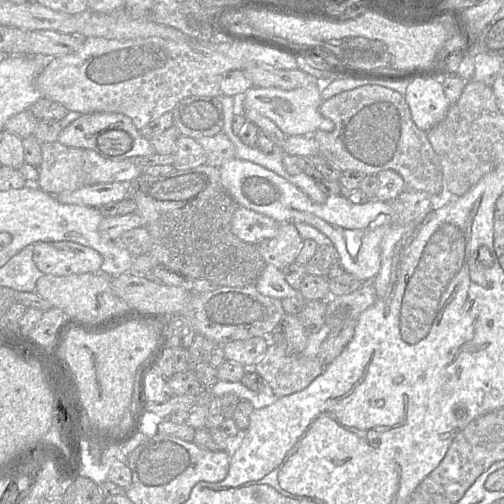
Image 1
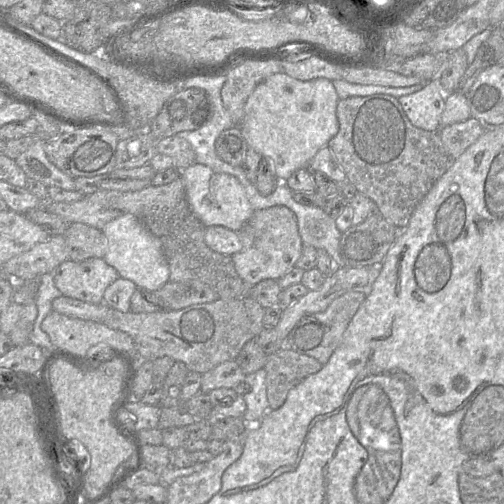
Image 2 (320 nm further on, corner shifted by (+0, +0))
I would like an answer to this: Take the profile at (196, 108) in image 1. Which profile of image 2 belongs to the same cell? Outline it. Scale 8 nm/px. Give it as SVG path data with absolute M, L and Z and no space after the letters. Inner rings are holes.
M183 87L164 103L146 130L157 139L163 139L182 131L199 129L211 117L209 95L198 87Z

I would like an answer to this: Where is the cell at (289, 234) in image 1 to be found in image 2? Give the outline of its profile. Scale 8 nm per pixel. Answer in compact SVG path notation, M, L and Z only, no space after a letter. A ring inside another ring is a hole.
M285 206L254 210L237 233L242 249L231 255L231 258L240 278L250 285L265 279L278 280L294 267L301 256L303 242L298 232L297 219Z

